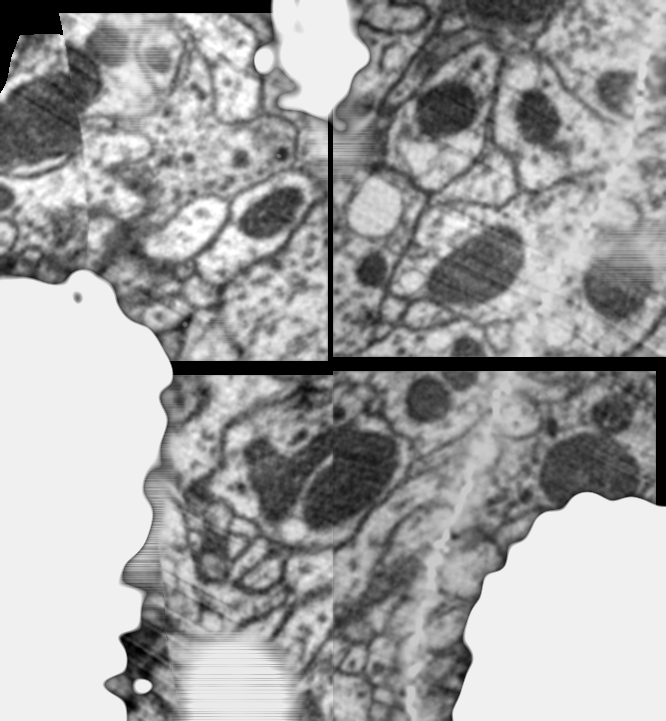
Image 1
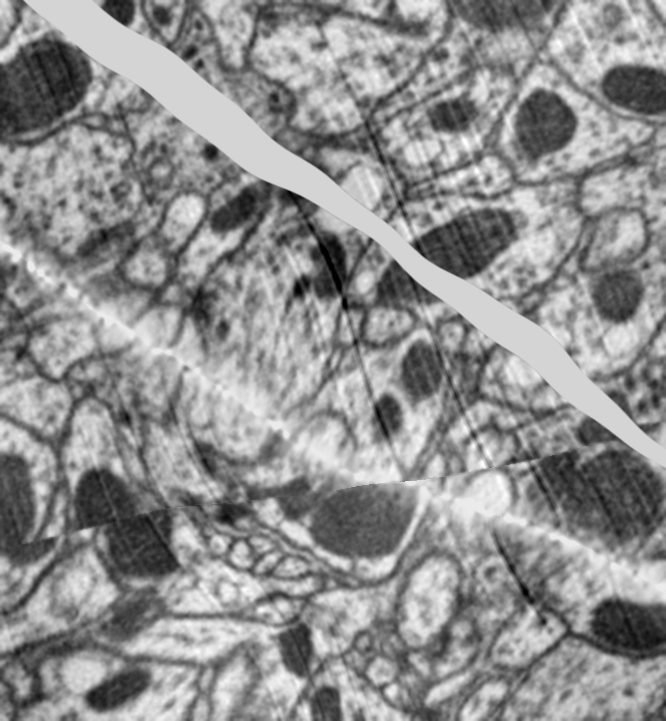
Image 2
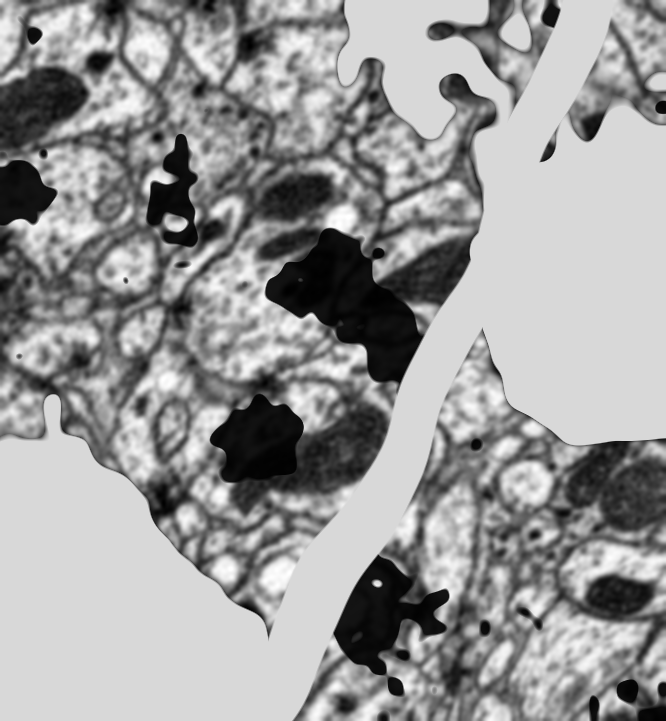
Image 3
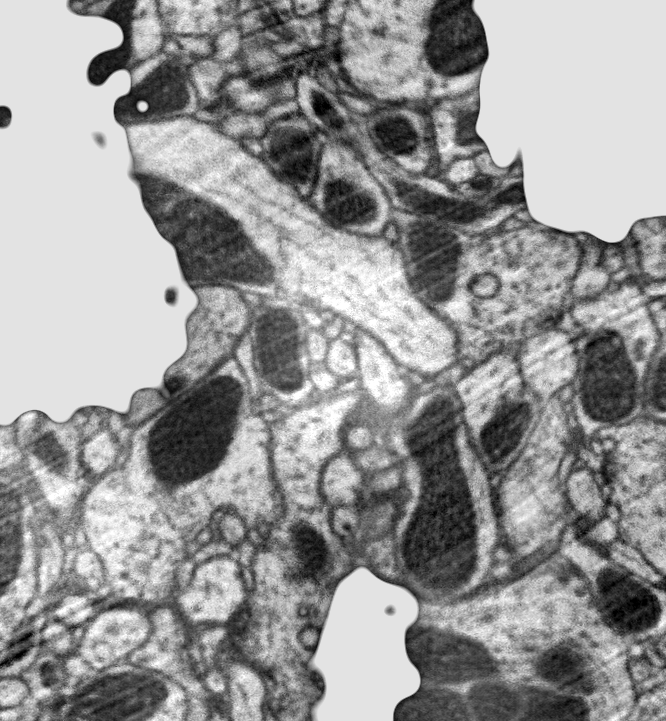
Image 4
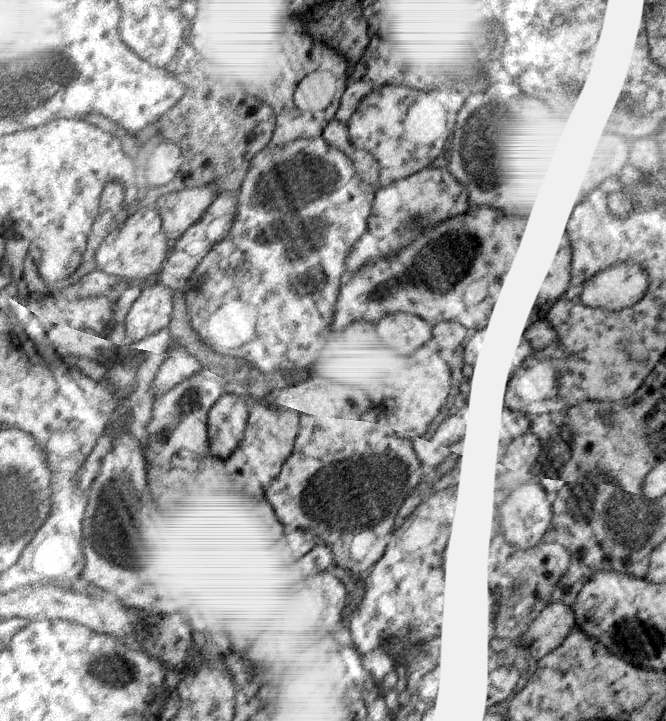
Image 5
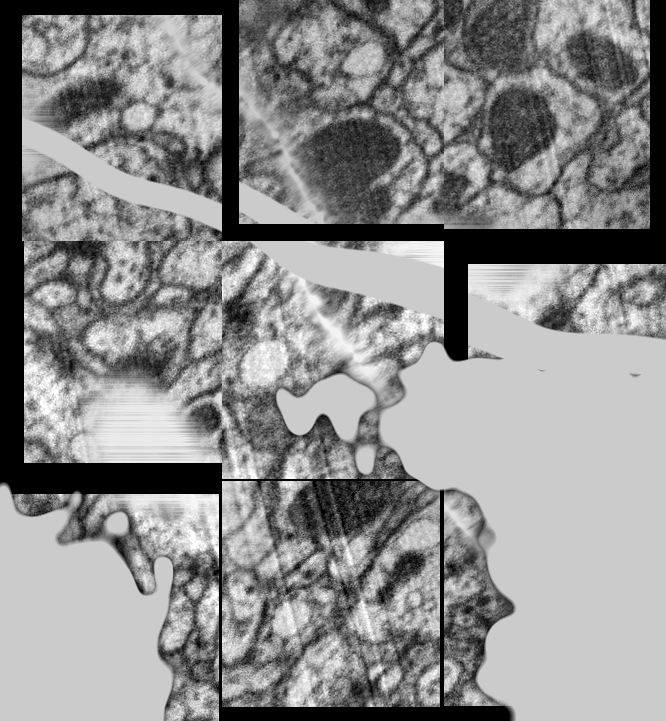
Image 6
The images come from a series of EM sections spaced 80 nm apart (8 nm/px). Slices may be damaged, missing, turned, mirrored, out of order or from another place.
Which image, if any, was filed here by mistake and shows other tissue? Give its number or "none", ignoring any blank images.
4

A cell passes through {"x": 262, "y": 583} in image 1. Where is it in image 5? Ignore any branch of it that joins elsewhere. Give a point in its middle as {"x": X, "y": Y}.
{"x": 292, "y": 549}

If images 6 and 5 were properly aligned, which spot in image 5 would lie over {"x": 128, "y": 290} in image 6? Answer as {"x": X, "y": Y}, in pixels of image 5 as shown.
{"x": 63, "y": 276}

